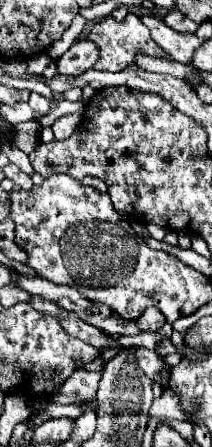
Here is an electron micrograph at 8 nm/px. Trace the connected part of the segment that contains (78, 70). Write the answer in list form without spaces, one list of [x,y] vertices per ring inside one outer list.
[[[82,39],[76,41],[58,61],[56,61],[56,75],[78,77],[88,71],[98,61],[98,47],[92,41]]]

